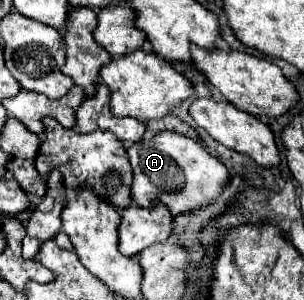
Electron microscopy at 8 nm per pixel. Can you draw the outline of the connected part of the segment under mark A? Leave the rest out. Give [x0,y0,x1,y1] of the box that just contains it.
[128,131,232,215]

